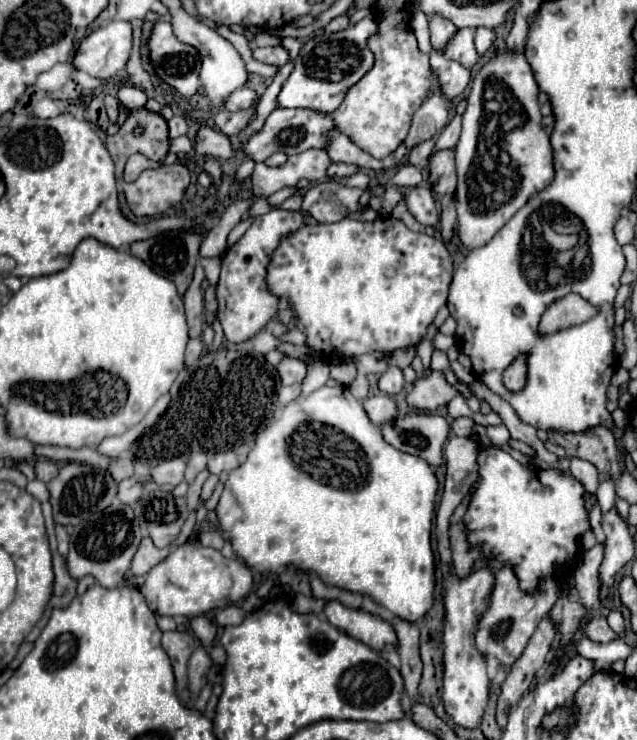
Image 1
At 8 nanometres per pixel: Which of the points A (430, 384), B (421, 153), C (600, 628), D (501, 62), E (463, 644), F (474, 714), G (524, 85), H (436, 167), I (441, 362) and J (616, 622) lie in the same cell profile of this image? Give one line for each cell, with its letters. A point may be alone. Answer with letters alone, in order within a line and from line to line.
A
B
C
D G
E F
H
I
J

